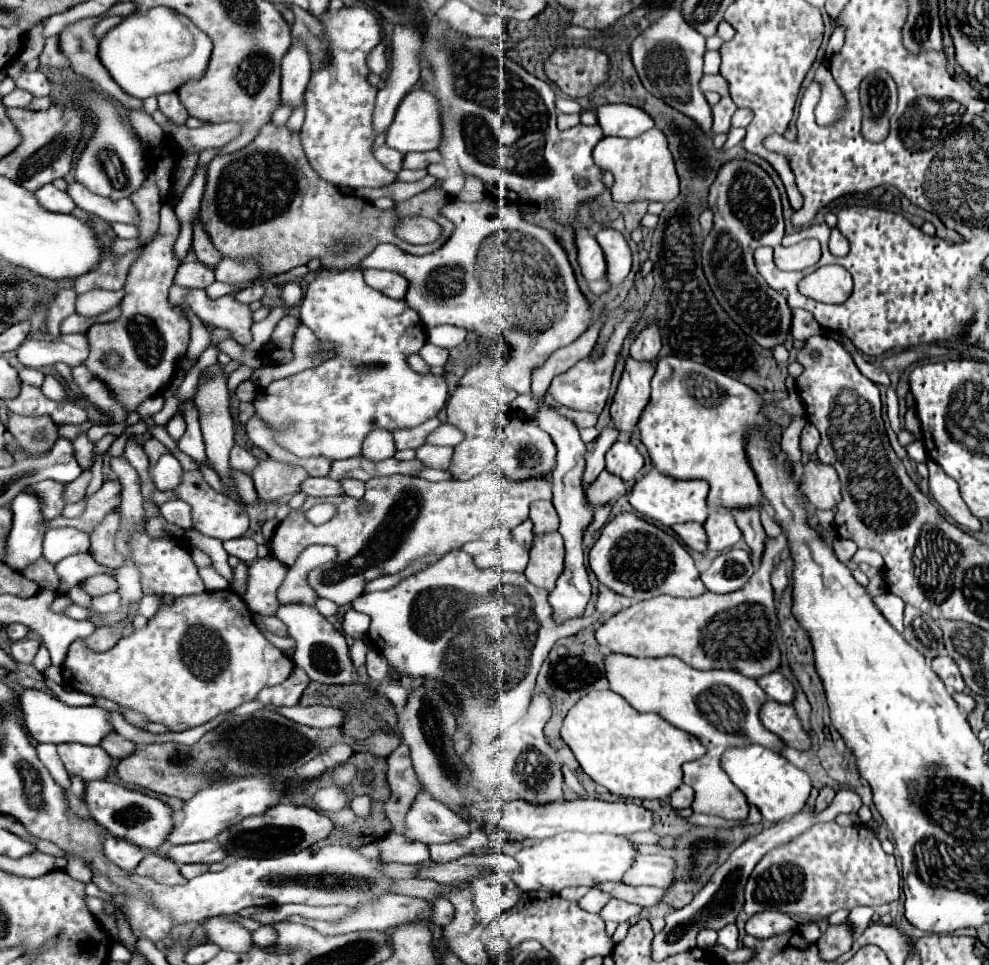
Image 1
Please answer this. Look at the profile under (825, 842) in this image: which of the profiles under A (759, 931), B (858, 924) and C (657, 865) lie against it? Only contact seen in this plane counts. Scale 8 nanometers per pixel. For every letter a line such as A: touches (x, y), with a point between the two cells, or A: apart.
A: touches (771, 911)
B: touches (863, 905)
C: apart

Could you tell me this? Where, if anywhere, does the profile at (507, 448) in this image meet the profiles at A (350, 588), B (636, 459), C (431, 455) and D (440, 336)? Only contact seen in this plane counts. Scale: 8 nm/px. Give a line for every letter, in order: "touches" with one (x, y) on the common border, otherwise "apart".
A: touches (502, 475)
B: apart
C: touches (450, 463)
D: apart

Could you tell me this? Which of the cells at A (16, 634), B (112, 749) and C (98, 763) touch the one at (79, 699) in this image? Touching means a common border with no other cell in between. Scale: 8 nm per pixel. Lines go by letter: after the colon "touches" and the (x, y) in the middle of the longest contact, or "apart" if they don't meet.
A: apart
B: apart
C: apart

